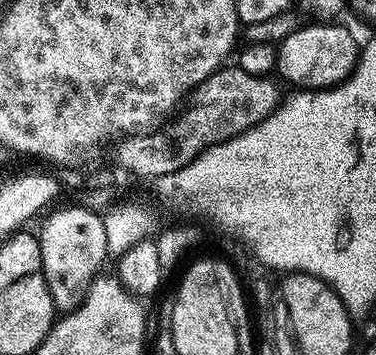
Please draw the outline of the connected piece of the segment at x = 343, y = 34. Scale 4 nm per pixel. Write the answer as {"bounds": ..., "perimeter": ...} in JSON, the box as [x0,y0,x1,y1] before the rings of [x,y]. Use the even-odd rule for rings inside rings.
{"bounds":[278,23,360,91],"perimeter":[[[342,23],[308,24],[294,29],[284,41],[278,42],[278,72],[283,72],[284,79],[292,81],[295,87],[302,87],[307,91],[312,89],[330,89],[333,85],[340,85],[355,70],[355,65],[359,61],[360,42],[358,40],[355,42],[354,35],[345,26],[341,25]]]}

